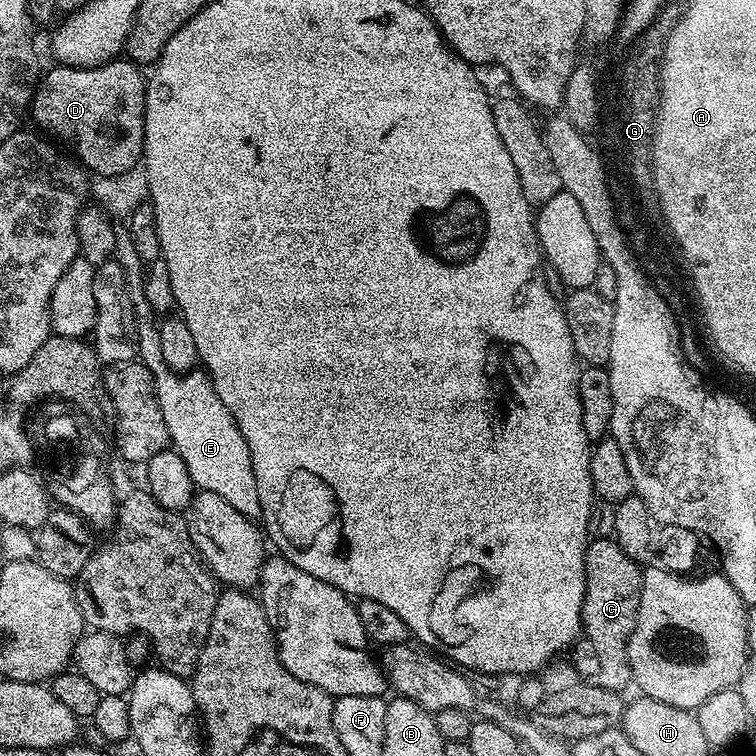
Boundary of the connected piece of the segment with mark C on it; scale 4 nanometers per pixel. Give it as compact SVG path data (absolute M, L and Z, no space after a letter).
M592 538L589 539L588 549L584 552L584 569L586 594L580 615L582 643L575 649L576 668L584 675L581 677L587 678L591 683L611 692L620 692L632 680L628 661L628 639L634 630L640 605L644 581L642 568L627 556L615 539Z

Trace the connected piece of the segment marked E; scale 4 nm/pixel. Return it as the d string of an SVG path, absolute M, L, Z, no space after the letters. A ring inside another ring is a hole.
M127 223L116 224L114 246L114 259L118 266L122 266L122 274L126 274L130 302L136 308L138 359L149 368L152 379L156 382L156 397L160 403L162 418L166 418L169 441L182 462L186 462L186 470L190 470L190 478L199 491L213 492L226 498L226 502L230 502L230 506L234 506L234 510L238 510L243 516L259 517L258 482L254 478L246 438L242 438L236 419L232 417L230 410L226 410L226 406L222 406L222 398L218 398L207 375L200 373L199 376L199 371L196 370L187 374L171 372L162 358L158 320L152 305L146 302L144 293L146 264L140 259L138 250L134 250Z

